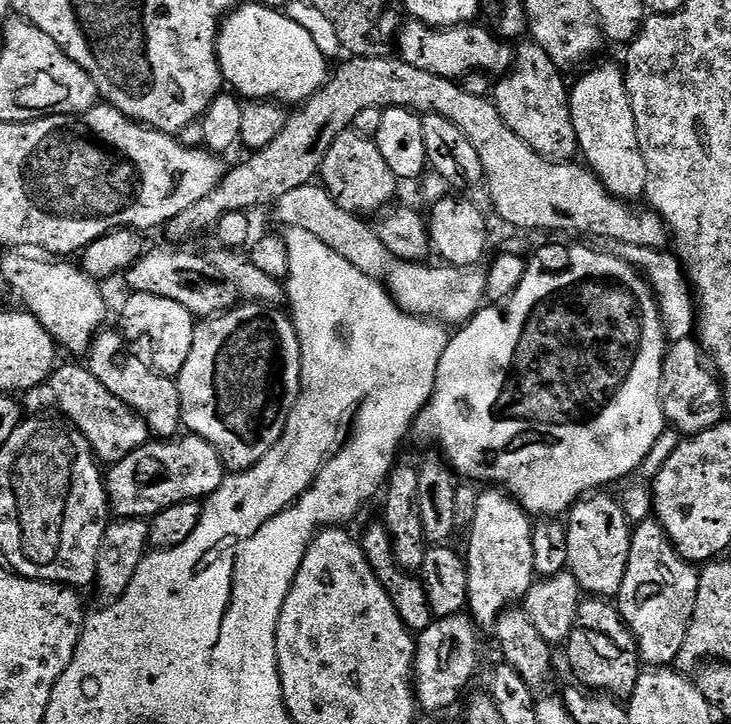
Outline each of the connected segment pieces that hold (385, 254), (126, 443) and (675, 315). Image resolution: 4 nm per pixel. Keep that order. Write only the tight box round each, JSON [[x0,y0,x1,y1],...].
[[274,182,488,326],[31,363,149,465],[607,240,696,342]]

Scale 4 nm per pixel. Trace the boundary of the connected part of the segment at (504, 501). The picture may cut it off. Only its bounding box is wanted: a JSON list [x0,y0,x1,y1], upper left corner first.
[466,490,537,629]

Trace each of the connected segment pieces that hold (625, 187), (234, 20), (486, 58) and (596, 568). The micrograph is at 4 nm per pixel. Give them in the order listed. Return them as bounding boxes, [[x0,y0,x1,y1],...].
[[568,63,646,201],[216,2,330,106],[398,19,514,81],[566,494,633,598]]

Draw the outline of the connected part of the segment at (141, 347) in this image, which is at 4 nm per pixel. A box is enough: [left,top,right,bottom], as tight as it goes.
[118,292,197,376]

